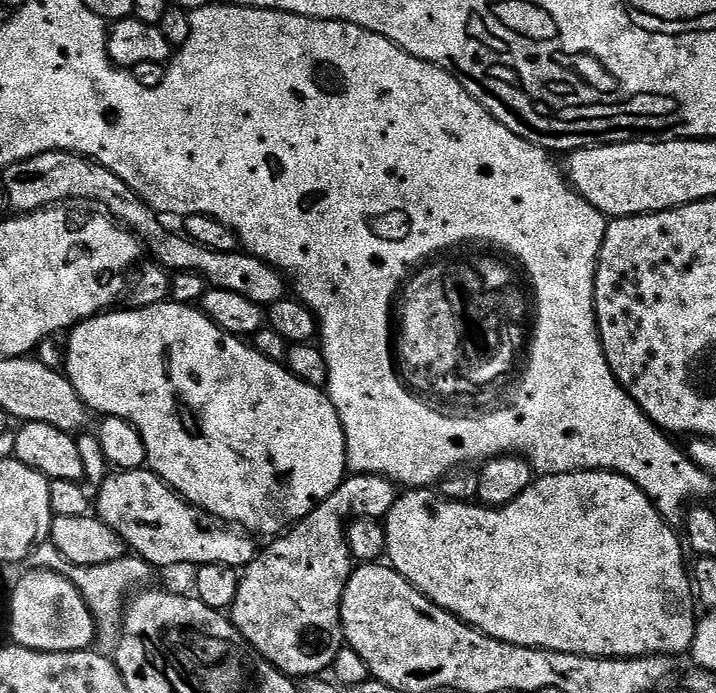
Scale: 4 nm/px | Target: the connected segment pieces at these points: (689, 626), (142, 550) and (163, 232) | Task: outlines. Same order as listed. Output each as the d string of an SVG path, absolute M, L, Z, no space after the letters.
M571 472L570 474L540 476L539 478L533 479L532 485L518 498L514 498L514 502L510 502L501 508L486 508L476 502L463 504L457 500L447 500L445 496L440 495L439 491L433 490L432 488L408 490L397 499L395 506L389 510L386 519L383 521L383 525L386 530L386 546L388 547L386 560L390 567L398 574L402 574L402 578L410 581L427 600L433 600L436 605L442 610L449 612L451 616L458 617L464 623L469 624L471 628L476 628L478 631L484 633L484 635L495 640L501 640L507 644L516 644L519 648L545 648L548 652L569 652L575 656L598 656L601 658L631 658L633 656L671 656L676 658L679 657L679 652L687 653L694 642L694 634L696 633L698 623L698 615L696 616L698 604L694 599L694 585L690 579L690 572L686 564L684 568L685 549L682 547L681 537L679 540L672 533L673 525L660 515L660 511L653 506L649 496L633 480L617 472Z
M139 468L129 472L113 471L106 481L99 485L98 492L100 497L97 495L94 500L95 515L103 520L106 526L116 531L127 547L153 569L176 568L179 564L220 564L223 568L243 570L258 555L258 547L256 548L255 542L252 541L255 539L247 531L229 524L227 520L211 516L209 512L203 512L200 508L193 508L162 477L151 470Z
M43 152L3 169L2 182L6 186L8 206L13 213L37 212L65 202L93 200L96 203L93 205L99 206L113 220L123 224L147 251L149 248L152 251L151 259L169 272L193 272L207 280L211 287L234 290L234 294L242 294L242 298L250 298L250 302L261 306L270 306L285 299L286 276L280 269L243 250L222 254L218 250L206 250L198 246L198 242L179 231L171 232L158 213L137 192L130 190L126 182L118 178L118 174L106 170L106 166L86 156L77 156L74 152Z

